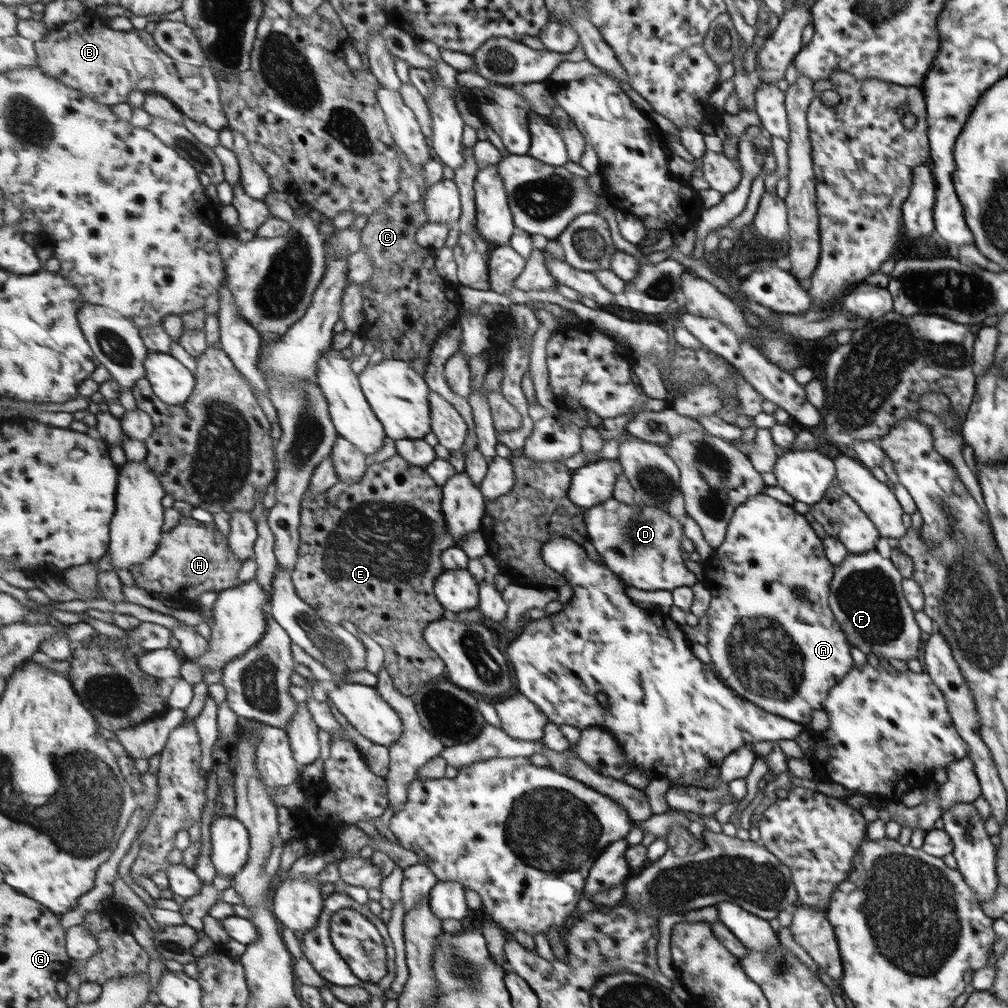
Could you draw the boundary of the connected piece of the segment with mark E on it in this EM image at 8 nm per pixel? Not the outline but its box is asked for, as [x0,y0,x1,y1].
[292,454,457,698]

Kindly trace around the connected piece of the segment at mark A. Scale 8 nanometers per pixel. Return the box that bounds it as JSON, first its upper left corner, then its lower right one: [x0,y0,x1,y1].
[699,493,854,726]

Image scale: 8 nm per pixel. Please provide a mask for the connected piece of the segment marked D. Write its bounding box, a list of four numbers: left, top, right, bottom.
[585,497,697,591]

